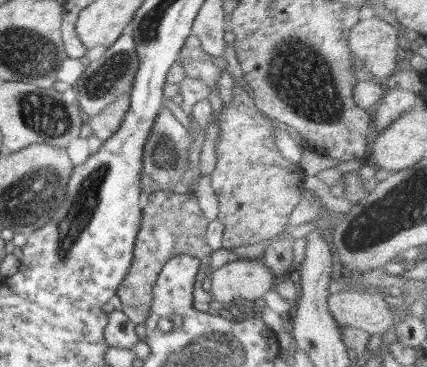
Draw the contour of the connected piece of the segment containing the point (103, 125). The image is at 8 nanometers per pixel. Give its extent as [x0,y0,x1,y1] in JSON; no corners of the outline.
[87,93,130,142]

